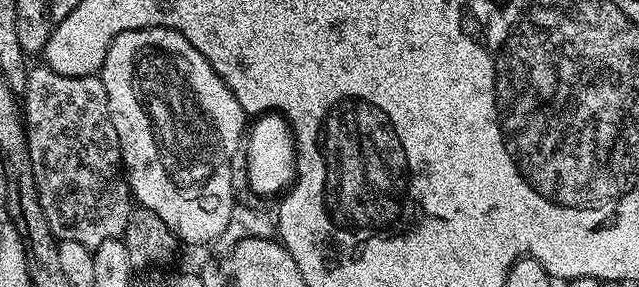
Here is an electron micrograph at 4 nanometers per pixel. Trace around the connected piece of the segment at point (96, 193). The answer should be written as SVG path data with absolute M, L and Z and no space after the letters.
M40 63L37 69L29 68L22 94L22 120L24 132L28 135L31 177L36 185L37 199L56 241L82 243L82 247L94 250L106 240L123 238L132 218L134 198L120 160L118 131L114 131L110 119L106 87L99 76L58 75L58 71L49 69L44 63Z

